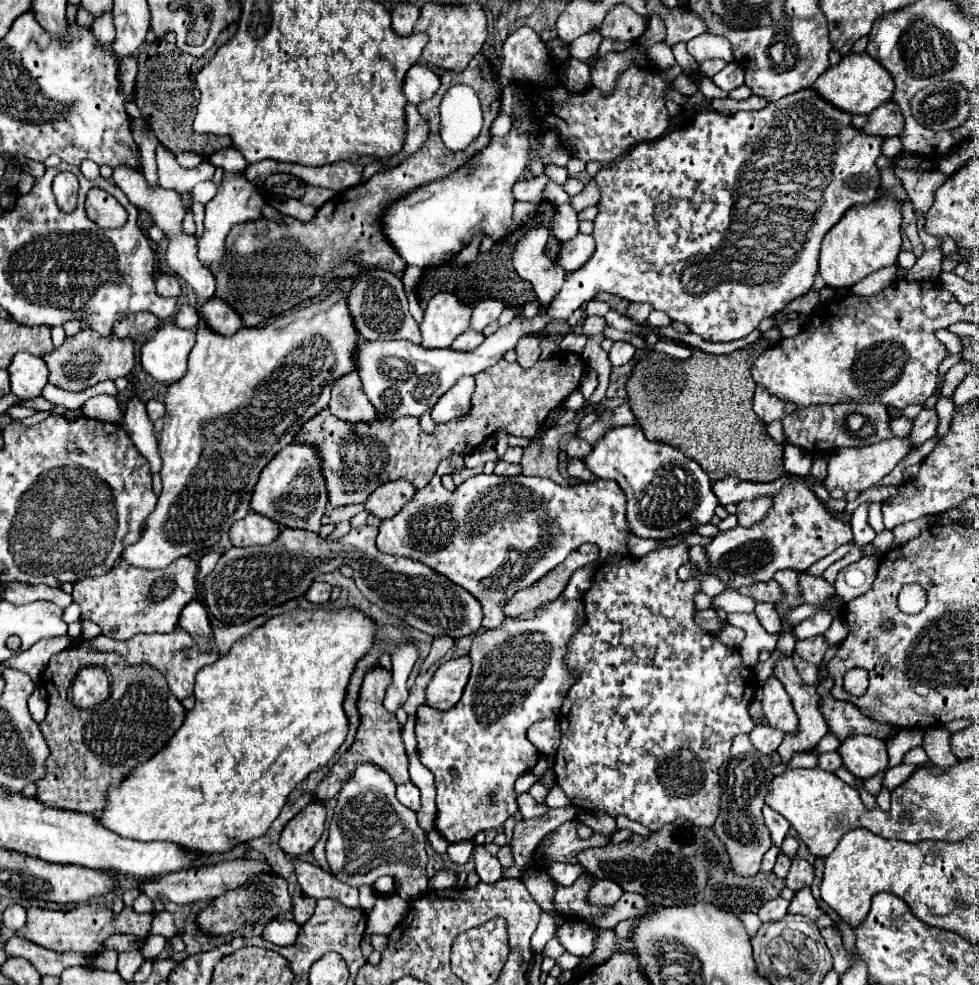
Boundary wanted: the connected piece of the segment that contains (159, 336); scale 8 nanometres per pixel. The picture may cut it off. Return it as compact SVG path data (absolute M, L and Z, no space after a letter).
M172 320L162 324L142 346L142 366L158 382L174 384L184 378L186 360L194 346L194 330L182 330Z

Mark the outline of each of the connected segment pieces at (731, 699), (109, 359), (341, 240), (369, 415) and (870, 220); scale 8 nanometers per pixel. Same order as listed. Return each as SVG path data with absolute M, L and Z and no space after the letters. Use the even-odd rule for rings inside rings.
M678 544L672 548L660 548L656 552L650 552L644 558L624 558L620 562L610 562L610 564L600 564L594 580L592 580L592 588L584 594L584 606L586 606L586 622L584 626L578 630L578 634L572 638L570 642L570 650L568 650L568 666L576 668L582 672L578 682L570 688L562 708L560 708L560 728L562 728L562 742L558 746L556 752L556 760L554 760L554 774L556 774L556 782L558 786L564 790L564 794L568 796L568 800L582 812L594 814L594 812L606 812L610 816L628 816L630 820L636 820L640 824L644 824L646 828L650 828L652 832L660 830L664 824L672 824L672 820L676 818L686 818L696 826L708 828L714 824L718 810L720 810L720 790L718 790L718 766L728 760L730 756L730 746L732 746L732 738L736 734L748 734L752 732L752 728L756 726L752 722L752 718L748 716L748 704L754 696L754 690L758 686L754 670L744 666L740 660L740 654L736 648L724 646L722 642L718 642L710 632L702 630L700 626L694 624L694 602L692 596L700 590L696 580L688 580L688 582L680 582L676 578L676 570L688 560L688 546L686 544ZM682 750L690 750L694 762L680 766L682 764Z
M86 328L80 330L76 336L66 338L66 342L58 350L46 354L44 362L48 364L50 370L50 384L62 390L80 392L98 382L128 376L130 370L134 368L134 342L130 338L116 338L116 336L102 338L94 330Z
M478 52L472 58L472 62L468 64L464 72L460 74L444 72L440 76L440 82L442 82L440 90L430 100L418 104L418 112L420 116L424 116L430 128L430 134L424 146L416 154L406 158L400 166L392 170L376 172L368 182L336 194L318 210L316 218L310 222L286 218L284 226L280 226L274 220L262 218L262 220L242 222L242 224L232 226L232 232L226 238L226 246L228 246L226 258L220 264L212 264L208 268L216 276L214 296L230 302L234 310L242 316L244 326L248 328L258 326L260 322L280 312L290 310L294 304L320 294L322 280L326 280L326 274L332 268L338 268L340 264L344 264L342 274L352 272L350 270L352 262L358 262L362 268L382 268L396 274L400 274L406 268L400 254L392 250L392 246L388 244L384 236L384 230L382 230L384 212L388 210L390 204L410 194L412 190L450 176L460 166L464 166L474 154L484 150L490 142L490 126L500 112L502 86L498 84L496 72L492 72L490 60L482 52ZM454 84L468 84L474 90L480 90L480 102L482 106L486 106L484 126L478 140L474 140L462 152L452 152L444 148L438 134L438 104L444 92ZM352 200L356 200L356 204ZM298 244L302 248L298 248Z
M356 372L342 376L334 384L332 400L330 400L328 408L336 418L346 420L350 424L360 424L360 422L372 424L372 420L380 418L376 408L366 398L360 376Z
M880 196L876 202L868 206L856 206L842 216L840 224L836 224L822 240L820 250L820 276L830 288L852 288L862 278L878 272L880 268L896 264L900 254L900 204Z

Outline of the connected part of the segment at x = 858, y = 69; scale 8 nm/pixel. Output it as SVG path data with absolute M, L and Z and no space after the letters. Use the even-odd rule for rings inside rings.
M866 52L846 54L836 66L828 68L812 86L822 98L832 102L838 108L844 108L850 114L870 114L874 108L892 98L892 76L872 60Z

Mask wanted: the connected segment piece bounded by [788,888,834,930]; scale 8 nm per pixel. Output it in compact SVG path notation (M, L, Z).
M802 888L800 892L796 892L794 900L790 902L788 914L804 914L804 916L810 918L812 922L816 922L816 926L818 926L820 930L834 924L832 918L830 918L822 908L818 908L818 902L814 900L810 888Z

